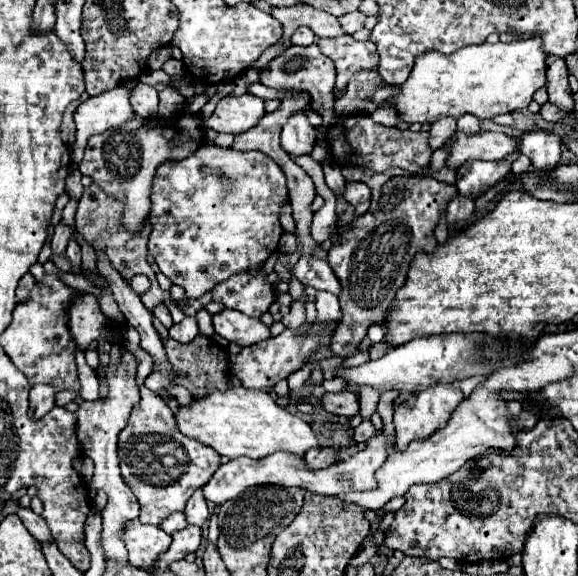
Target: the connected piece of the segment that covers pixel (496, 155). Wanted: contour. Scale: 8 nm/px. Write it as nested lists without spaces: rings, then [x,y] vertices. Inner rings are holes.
[[[477,131],[473,135],[457,133],[457,139],[451,145],[447,165],[451,169],[457,169],[469,159],[501,161],[509,153],[515,153],[515,149],[517,149],[517,139],[505,133],[493,133],[493,131]]]

